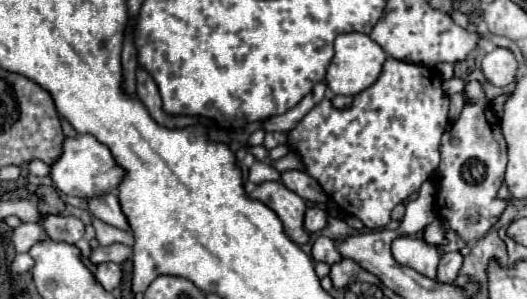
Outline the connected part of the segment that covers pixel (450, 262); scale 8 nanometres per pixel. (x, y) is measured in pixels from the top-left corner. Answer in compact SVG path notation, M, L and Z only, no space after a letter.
M461 251L445 253L445 255L441 257L441 263L439 263L437 281L441 281L441 283L453 283L455 277L459 275L461 265L463 265L463 255L461 255Z

